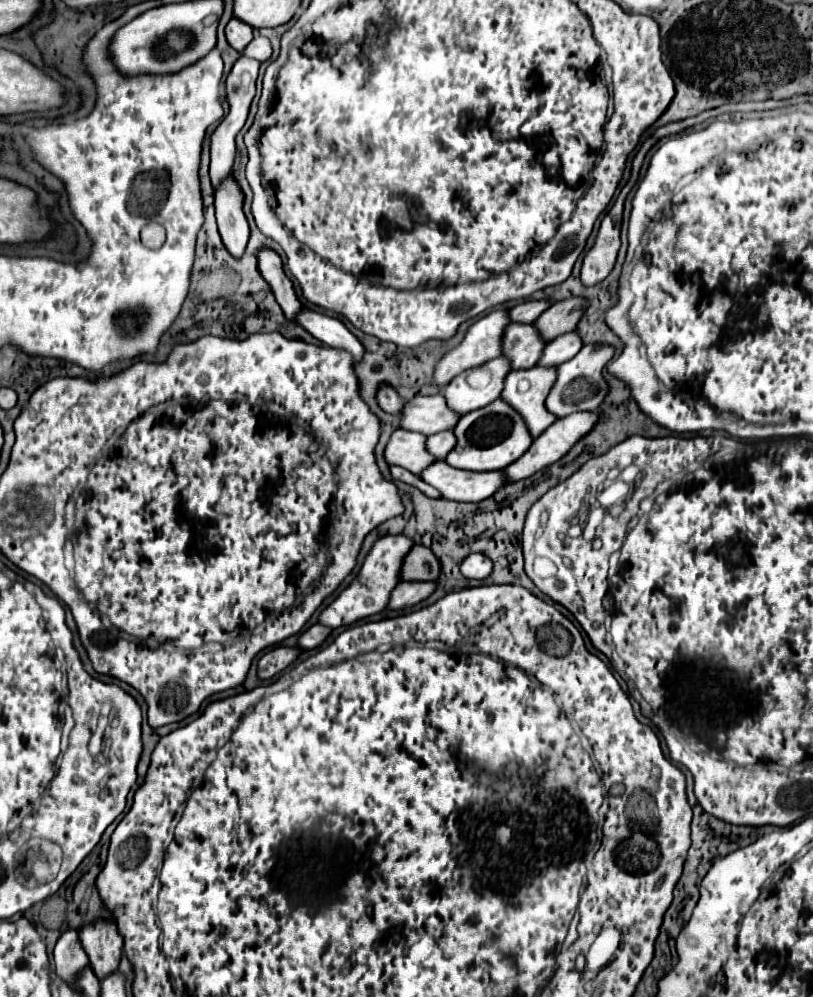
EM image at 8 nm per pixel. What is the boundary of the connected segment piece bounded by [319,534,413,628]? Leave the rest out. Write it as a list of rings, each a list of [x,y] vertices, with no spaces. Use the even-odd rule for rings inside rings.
[[[403,534],[379,538],[373,544],[373,548],[369,550],[369,554],[365,556],[365,562],[363,562],[359,574],[353,578],[353,582],[319,614],[319,624],[327,626],[327,628],[339,628],[339,626],[349,626],[357,620],[363,620],[367,616],[381,612],[387,606],[393,586],[401,580],[399,578],[401,558],[411,550],[411,546],[413,546],[411,538],[405,538]]]

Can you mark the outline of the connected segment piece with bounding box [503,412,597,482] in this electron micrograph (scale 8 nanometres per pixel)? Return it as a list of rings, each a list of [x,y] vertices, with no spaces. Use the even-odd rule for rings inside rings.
[[[577,412],[561,420],[557,418],[553,426],[549,426],[539,438],[533,440],[531,448],[517,462],[509,464],[503,470],[505,478],[509,482],[517,482],[553,464],[577,442],[577,438],[585,436],[595,422],[597,422],[597,414],[593,412]]]

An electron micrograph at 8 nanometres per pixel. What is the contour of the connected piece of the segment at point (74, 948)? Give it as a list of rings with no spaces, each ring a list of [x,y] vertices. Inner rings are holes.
[[[69,928],[59,936],[53,954],[55,954],[55,966],[59,978],[73,978],[73,974],[77,974],[81,966],[89,964],[75,928]]]

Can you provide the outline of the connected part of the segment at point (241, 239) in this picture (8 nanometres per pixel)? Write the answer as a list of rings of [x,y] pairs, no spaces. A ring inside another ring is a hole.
[[[233,178],[215,192],[215,216],[225,248],[239,260],[249,240],[249,224],[243,214],[243,192]]]

